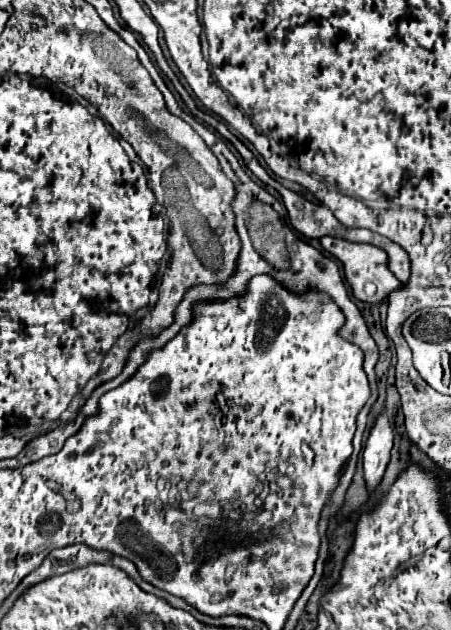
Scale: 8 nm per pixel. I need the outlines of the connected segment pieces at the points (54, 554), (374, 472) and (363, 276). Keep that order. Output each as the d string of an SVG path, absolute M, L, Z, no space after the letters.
M75 543L75 545L69 545L69 547L61 547L61 549L53 549L45 559L43 563L31 571L19 585L17 589L9 595L11 601L15 601L29 585L35 585L39 583L41 579L45 577L51 577L51 575L61 575L61 573L67 573L67 571L73 571L77 567L83 567L87 563L111 563L113 559L113 553L109 551L95 551L83 543Z
M379 415L369 431L367 443L363 447L363 471L369 489L375 489L383 479L387 467L387 455L393 447L393 429L387 415Z
M323 237L321 245L325 251L329 251L333 257L337 257L343 263L345 277L353 289L353 295L359 301L379 303L379 301L387 299L387 295L395 287L399 287L399 281L395 279L395 275L391 275L391 271L387 267L387 255L383 249L369 245L369 243L351 243L347 239L339 239L339 237Z

